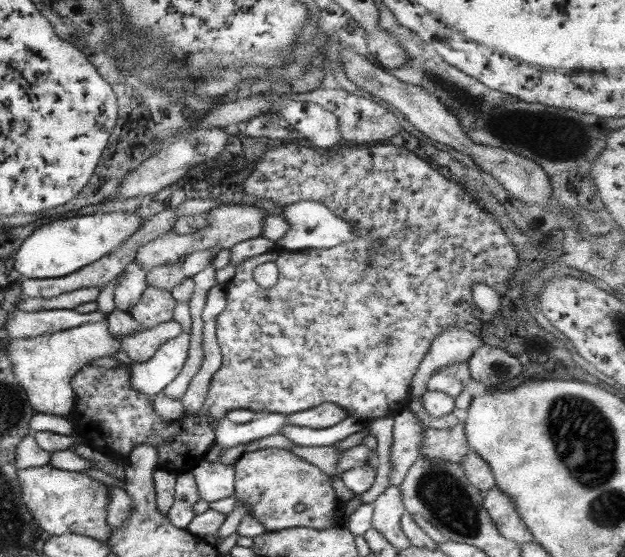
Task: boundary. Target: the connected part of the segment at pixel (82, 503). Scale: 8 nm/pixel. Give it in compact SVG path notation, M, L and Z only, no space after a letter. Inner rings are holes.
M50 465L17 470L22 500L34 522L51 536L64 533L88 536L97 541L109 539L111 529L106 522L109 491L104 484L78 472L68 472Z

